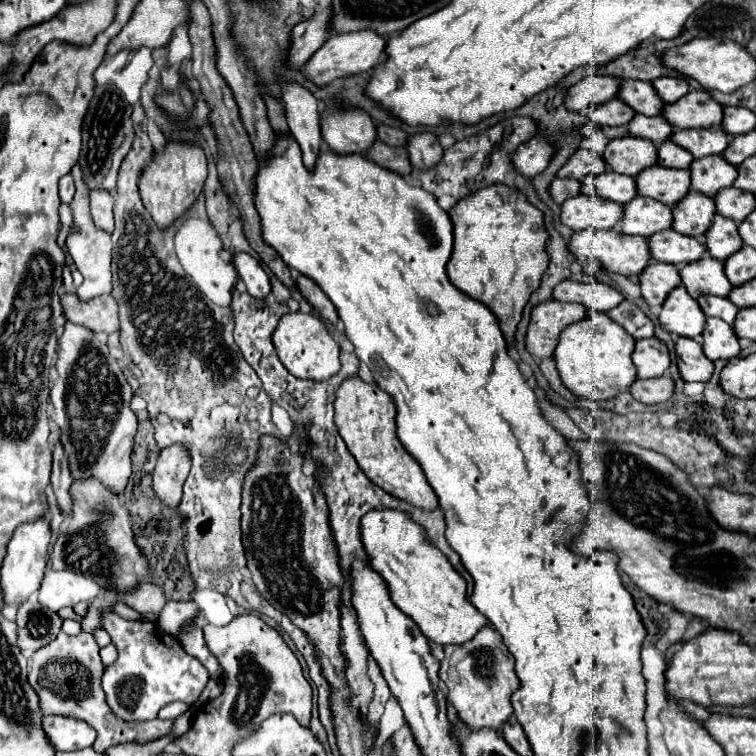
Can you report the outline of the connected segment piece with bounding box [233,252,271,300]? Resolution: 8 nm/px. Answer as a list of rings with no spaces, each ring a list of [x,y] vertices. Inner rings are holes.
[[[243,252],[235,254],[233,264],[235,264],[239,278],[245,282],[245,288],[251,296],[255,296],[257,300],[263,300],[271,292],[269,276],[265,274],[265,270],[259,266],[259,262],[253,256],[243,254]]]

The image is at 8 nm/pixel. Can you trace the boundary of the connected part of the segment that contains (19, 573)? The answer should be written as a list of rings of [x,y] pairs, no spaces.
[[[39,518],[27,524],[19,524],[15,528],[13,538],[7,544],[7,556],[1,566],[1,588],[5,596],[5,604],[11,604],[15,600],[27,600],[27,596],[35,590],[39,590],[45,564],[47,564],[47,546],[51,542],[51,528],[47,518]]]

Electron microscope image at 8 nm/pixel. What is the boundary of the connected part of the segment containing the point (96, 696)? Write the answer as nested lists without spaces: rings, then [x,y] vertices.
[[[61,632],[49,646],[41,648],[33,656],[29,682],[39,694],[41,710],[43,714],[61,714],[61,716],[73,716],[77,720],[87,722],[97,732],[95,750],[105,752],[109,746],[123,744],[123,742],[149,742],[153,738],[161,738],[167,734],[173,726],[173,720],[147,720],[147,722],[125,722],[119,720],[107,700],[105,692],[101,688],[101,676],[103,676],[103,662],[99,658],[99,646],[95,644],[93,636],[81,632],[77,636],[67,636]]]

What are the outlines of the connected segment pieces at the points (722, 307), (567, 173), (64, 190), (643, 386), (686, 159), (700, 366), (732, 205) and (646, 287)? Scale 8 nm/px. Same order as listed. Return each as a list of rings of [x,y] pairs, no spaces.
[[[699,296],[697,302],[699,302],[701,310],[705,312],[705,316],[717,316],[717,318],[725,320],[727,324],[733,324],[735,314],[737,314],[737,308],[727,298],[719,298],[719,296]]]
[[[579,148],[565,164],[563,168],[559,168],[557,176],[559,178],[575,178],[575,180],[585,180],[589,176],[595,176],[595,174],[601,174],[605,172],[605,162],[601,156],[593,154],[591,150],[585,150],[585,148]]]
[[[67,174],[61,178],[61,184],[59,184],[59,196],[65,204],[69,204],[73,200],[73,194],[75,194],[75,186],[73,186],[73,176]]]
[[[659,376],[659,378],[647,378],[647,380],[635,380],[629,386],[629,394],[643,402],[643,404],[659,404],[667,402],[673,394],[673,380],[669,376]]]
[[[665,140],[665,142],[659,146],[657,154],[659,154],[659,160],[657,160],[657,162],[659,162],[661,166],[667,166],[667,168],[689,168],[689,164],[691,164],[691,160],[693,160],[693,156],[691,156],[685,148],[677,146],[677,144],[671,142],[671,140]]]
[[[679,338],[675,342],[675,354],[677,354],[677,366],[683,380],[693,382],[707,382],[713,374],[713,362],[703,356],[703,348],[699,342],[691,338]]]
[[[723,188],[715,194],[715,214],[725,216],[733,222],[743,222],[755,210],[755,198],[751,192],[743,192],[737,188]]]
[[[651,262],[645,266],[645,270],[639,274],[639,286],[641,296],[649,306],[661,306],[667,294],[681,284],[679,270],[673,264],[659,264]]]

